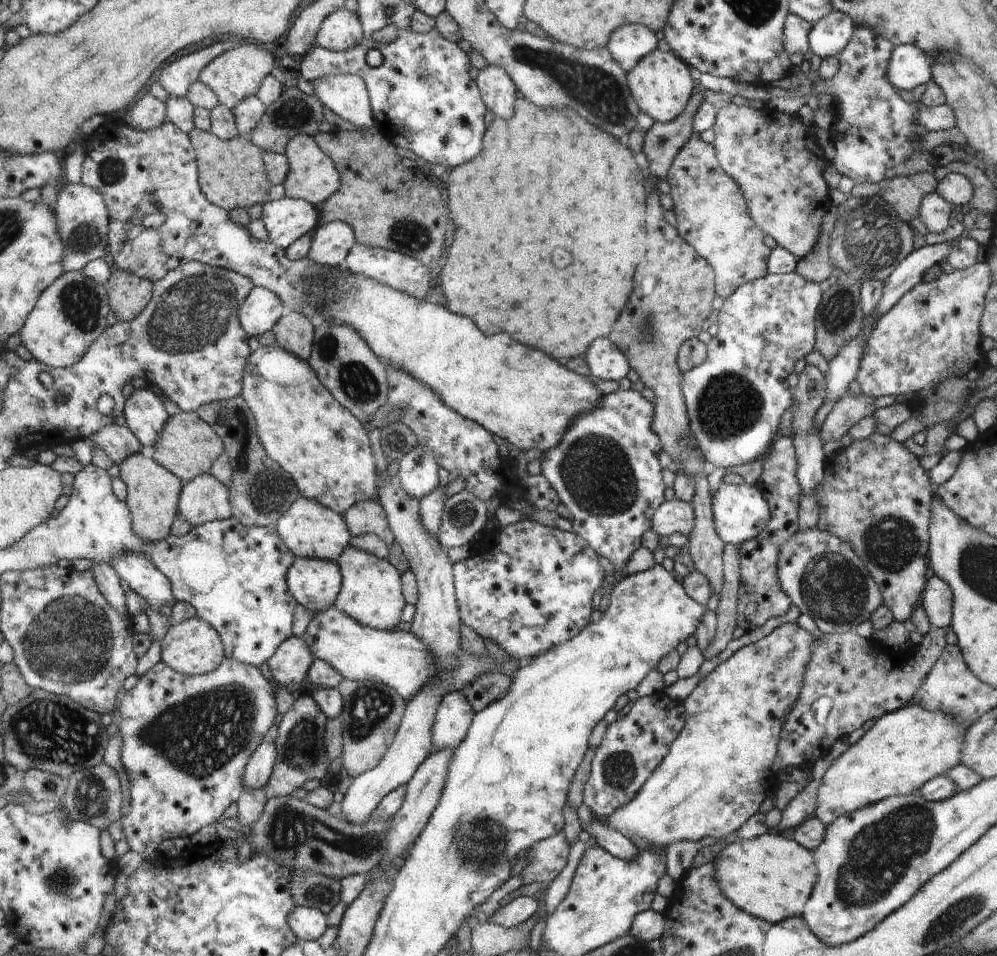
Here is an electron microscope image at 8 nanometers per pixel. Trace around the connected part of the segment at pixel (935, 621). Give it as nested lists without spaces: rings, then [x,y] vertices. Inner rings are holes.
[[[934,575],[927,580],[921,607],[932,626],[939,629],[950,626],[950,616],[953,616],[952,593],[950,585],[941,577]]]

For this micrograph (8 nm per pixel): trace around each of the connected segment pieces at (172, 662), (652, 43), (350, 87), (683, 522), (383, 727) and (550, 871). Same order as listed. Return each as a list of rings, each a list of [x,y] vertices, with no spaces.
[[[203,618],[187,620],[182,624],[173,625],[162,641],[162,658],[175,671],[189,675],[205,675],[217,671],[228,656],[225,641],[221,632]]]
[[[624,24],[622,28],[618,28],[618,32],[614,32],[614,36],[610,36],[606,47],[628,74],[640,60],[656,50],[658,41],[653,29],[648,30],[646,25]]]
[[[348,73],[328,75],[311,83],[317,99],[336,116],[356,124],[360,129],[376,126],[369,89],[361,76]]]
[[[672,497],[658,508],[654,515],[652,529],[660,537],[670,536],[673,532],[680,532],[688,537],[694,532],[695,522],[693,505]]]
[[[344,678],[340,681],[337,689],[341,692],[344,701],[344,708],[340,716],[338,716],[343,724],[342,771],[344,775],[357,777],[377,767],[378,763],[380,763],[387,754],[406,712],[406,700],[398,694],[397,689],[393,689],[387,684],[375,681],[351,681]]]
[[[562,832],[538,841],[525,854],[528,865],[521,872],[523,884],[551,883],[566,866],[568,860],[566,835]]]

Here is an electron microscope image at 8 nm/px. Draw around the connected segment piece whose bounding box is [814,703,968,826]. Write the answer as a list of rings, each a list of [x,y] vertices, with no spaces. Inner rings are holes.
[[[916,703],[881,716],[856,744],[850,745],[848,750],[826,769],[817,790],[814,817],[828,826],[842,815],[853,813],[867,804],[918,792],[929,780],[938,775],[946,775],[960,764],[967,730],[968,728],[951,717],[950,713],[931,711]]]

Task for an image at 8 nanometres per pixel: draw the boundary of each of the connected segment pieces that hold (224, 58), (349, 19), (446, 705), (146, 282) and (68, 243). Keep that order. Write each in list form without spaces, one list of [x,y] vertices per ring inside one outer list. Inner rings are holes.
[[[246,44],[220,55],[205,68],[201,80],[218,93],[222,105],[228,105],[235,110],[249,96],[257,94],[260,82],[272,72],[272,68],[274,68],[274,58],[266,48],[258,44]]]
[[[338,9],[330,13],[320,25],[316,44],[331,51],[347,51],[362,42],[362,27],[359,16]]]
[[[448,691],[443,696],[433,727],[433,752],[456,748],[463,741],[475,718],[472,707],[460,691]]]
[[[115,268],[108,288],[118,320],[131,321],[142,314],[154,298],[155,287],[153,280],[138,276],[135,272]]]
[[[69,183],[59,194],[57,207],[59,230],[65,242],[65,268],[83,271],[90,263],[108,256],[111,247],[110,231],[113,223],[105,194],[86,183]]]

